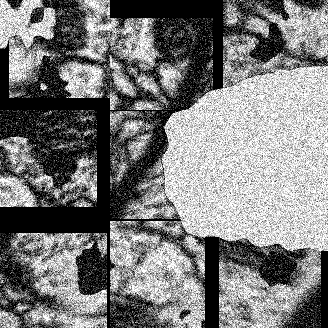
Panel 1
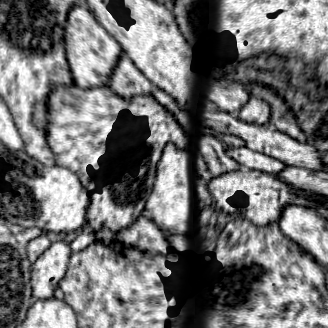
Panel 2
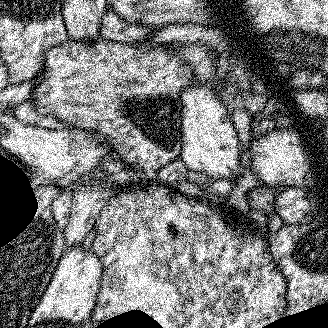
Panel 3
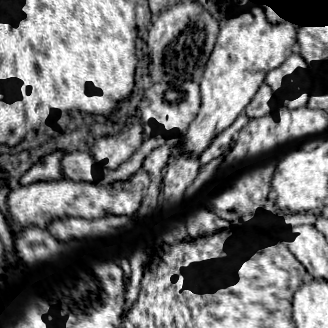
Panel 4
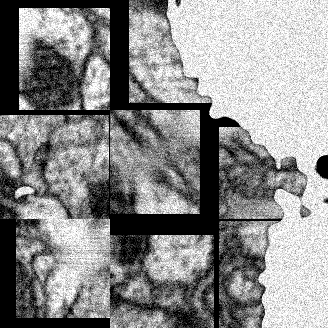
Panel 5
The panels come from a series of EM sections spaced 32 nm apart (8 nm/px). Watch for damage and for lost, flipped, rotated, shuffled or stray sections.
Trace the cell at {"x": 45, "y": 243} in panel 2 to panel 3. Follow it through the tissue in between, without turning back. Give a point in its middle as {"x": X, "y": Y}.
{"x": 61, "y": 204}

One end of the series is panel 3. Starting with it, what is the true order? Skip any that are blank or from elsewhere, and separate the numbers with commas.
3, 1, 4, 5, 2

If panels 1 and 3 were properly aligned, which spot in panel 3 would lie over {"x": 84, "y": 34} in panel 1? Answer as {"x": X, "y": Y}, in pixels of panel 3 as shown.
{"x": 45, "y": 23}

